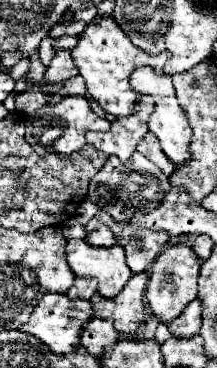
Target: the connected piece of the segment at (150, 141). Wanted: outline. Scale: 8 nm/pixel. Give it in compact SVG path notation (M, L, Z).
M148 131L148 133L144 135L144 139L138 143L138 151L140 151L144 157L148 157L152 163L156 163L156 165L162 169L162 173L172 175L174 167L172 167L170 159L164 155L164 151L162 151L160 141L156 139L156 135L152 135L152 133Z

